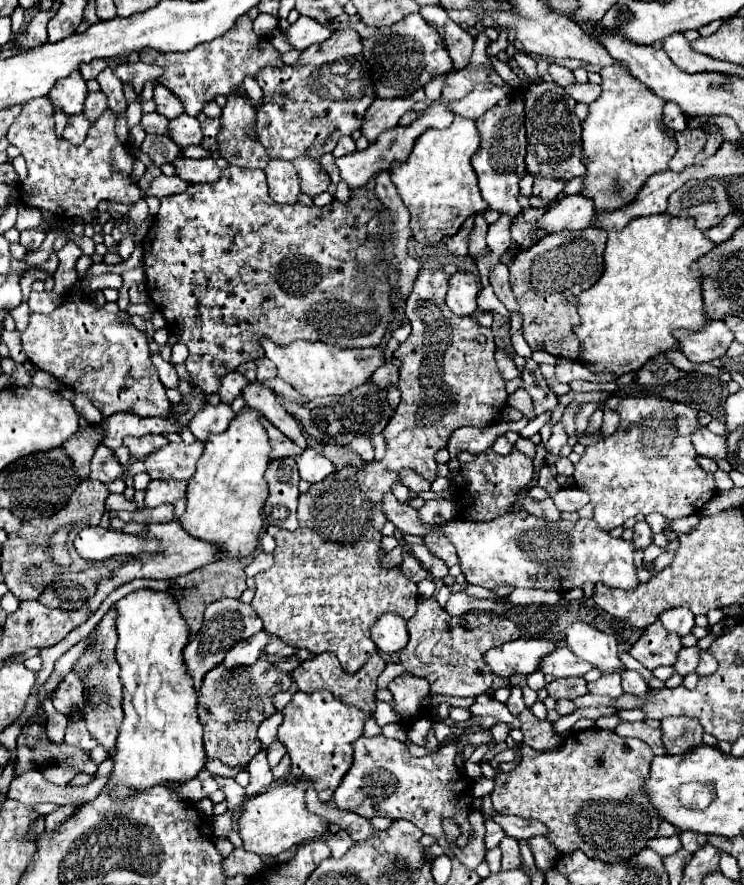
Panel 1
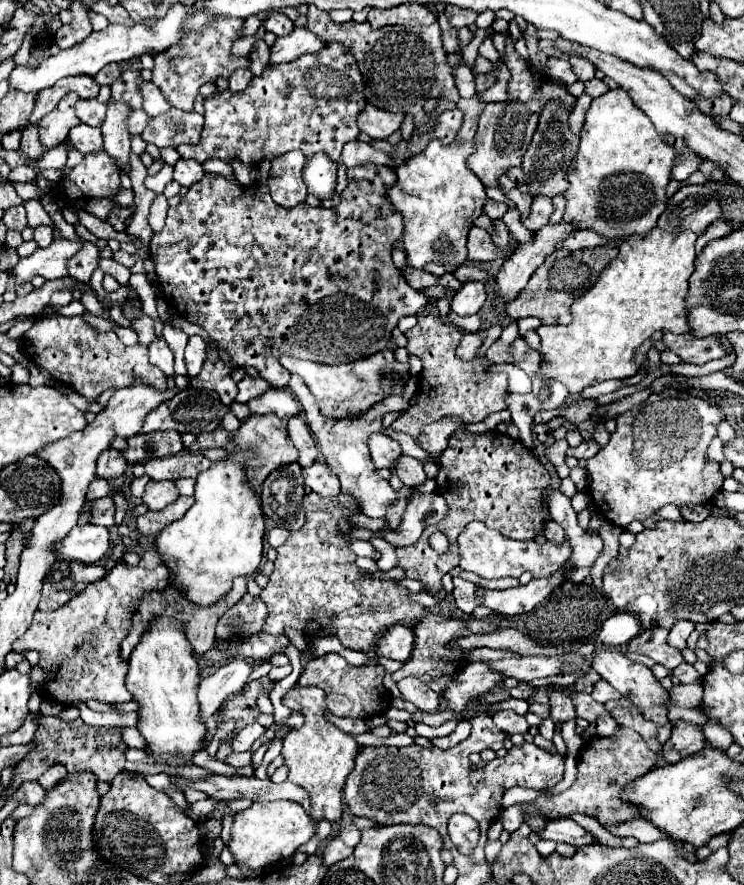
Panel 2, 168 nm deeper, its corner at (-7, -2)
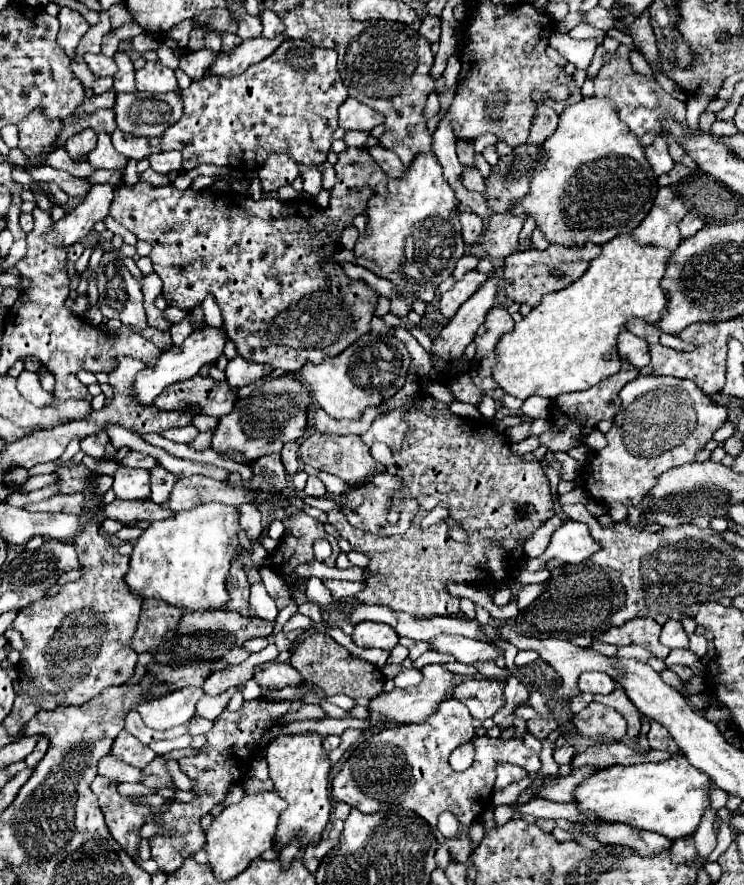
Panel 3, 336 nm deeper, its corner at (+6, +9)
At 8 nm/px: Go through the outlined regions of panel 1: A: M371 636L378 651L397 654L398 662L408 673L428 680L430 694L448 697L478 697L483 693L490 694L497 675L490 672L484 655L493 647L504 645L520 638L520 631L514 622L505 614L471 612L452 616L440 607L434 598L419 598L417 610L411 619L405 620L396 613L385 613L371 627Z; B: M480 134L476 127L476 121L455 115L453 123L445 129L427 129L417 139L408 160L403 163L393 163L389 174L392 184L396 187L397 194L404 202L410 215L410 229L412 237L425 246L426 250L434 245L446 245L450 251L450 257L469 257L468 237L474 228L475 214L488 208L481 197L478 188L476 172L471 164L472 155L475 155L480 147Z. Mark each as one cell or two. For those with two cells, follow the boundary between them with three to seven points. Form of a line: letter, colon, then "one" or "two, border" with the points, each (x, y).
A: two, border (407, 620), (408, 639), (397, 654)
B: two, border (473, 217), (469, 217), (442, 244)

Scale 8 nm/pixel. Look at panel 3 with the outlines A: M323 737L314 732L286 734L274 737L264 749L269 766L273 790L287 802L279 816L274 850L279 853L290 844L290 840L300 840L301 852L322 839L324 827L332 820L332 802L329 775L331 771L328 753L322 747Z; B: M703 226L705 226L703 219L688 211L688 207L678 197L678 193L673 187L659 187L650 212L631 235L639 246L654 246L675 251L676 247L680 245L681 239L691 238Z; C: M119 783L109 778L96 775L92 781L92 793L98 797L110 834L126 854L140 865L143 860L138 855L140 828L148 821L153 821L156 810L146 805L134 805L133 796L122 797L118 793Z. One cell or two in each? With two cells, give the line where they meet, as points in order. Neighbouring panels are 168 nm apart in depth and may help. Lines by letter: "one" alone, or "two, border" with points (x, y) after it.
A: one
B: two, border (689, 211), (679, 221), (677, 226), (681, 238)
C: one

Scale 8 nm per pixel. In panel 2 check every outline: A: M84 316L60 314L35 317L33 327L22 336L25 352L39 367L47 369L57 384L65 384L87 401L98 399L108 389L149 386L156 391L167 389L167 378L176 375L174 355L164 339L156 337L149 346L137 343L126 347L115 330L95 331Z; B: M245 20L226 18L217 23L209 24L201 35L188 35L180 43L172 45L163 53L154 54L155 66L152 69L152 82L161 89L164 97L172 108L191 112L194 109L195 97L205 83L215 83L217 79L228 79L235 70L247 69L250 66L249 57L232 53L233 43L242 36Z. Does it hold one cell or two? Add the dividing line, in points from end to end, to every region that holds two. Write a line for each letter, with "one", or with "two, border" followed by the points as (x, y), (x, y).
A: two, border (148, 346), (149, 360), (168, 377)
B: one

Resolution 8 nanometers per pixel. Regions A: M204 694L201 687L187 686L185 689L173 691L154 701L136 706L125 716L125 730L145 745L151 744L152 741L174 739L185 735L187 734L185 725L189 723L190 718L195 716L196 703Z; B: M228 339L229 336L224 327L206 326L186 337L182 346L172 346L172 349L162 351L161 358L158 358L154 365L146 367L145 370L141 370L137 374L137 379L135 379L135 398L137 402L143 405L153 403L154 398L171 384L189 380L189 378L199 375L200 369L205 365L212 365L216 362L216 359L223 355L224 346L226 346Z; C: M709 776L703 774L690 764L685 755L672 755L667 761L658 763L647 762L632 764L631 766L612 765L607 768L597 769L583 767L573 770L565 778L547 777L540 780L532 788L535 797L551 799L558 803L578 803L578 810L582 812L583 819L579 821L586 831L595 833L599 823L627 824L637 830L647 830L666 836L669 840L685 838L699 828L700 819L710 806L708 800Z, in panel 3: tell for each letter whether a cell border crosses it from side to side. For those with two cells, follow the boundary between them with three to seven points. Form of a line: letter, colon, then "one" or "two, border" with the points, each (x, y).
A: two, border (135, 708), (143, 723), (154, 730), (164, 730), (184, 725)
B: one
C: two, border (597, 770), (588, 775), (573, 790), (575, 800)

